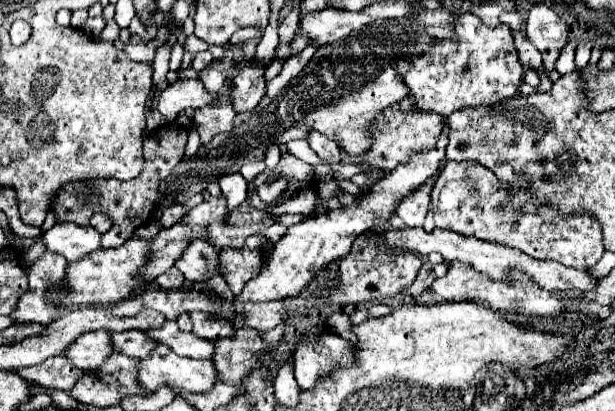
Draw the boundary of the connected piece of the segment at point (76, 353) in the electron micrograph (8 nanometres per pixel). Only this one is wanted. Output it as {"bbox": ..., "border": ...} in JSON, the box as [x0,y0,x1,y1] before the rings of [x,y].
{"bbox":[64,329,112,371],"border":[[[102,329],[80,335],[80,339],[76,339],[76,343],[72,343],[72,345],[68,345],[68,349],[64,349],[64,357],[72,359],[72,365],[76,365],[84,371],[100,367],[108,355],[112,355],[110,333],[102,331]]]}

